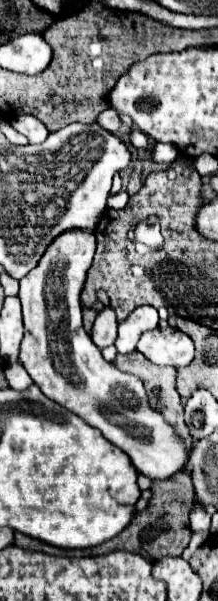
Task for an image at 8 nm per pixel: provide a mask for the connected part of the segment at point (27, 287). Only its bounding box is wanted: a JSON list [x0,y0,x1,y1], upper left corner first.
[19,230,187,480]

